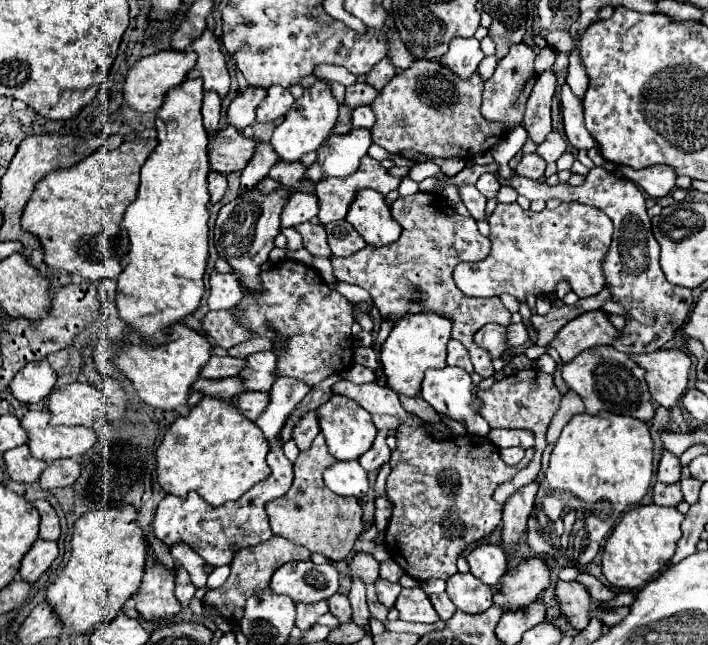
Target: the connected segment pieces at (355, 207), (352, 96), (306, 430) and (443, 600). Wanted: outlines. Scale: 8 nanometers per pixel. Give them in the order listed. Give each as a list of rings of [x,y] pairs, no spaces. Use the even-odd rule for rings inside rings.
[[[369,188],[357,192],[355,202],[349,206],[347,222],[365,238],[367,244],[385,246],[399,238],[401,226],[391,216],[391,208],[381,192]]]
[[[357,82],[357,84],[347,88],[345,104],[351,106],[351,108],[363,106],[363,104],[371,104],[377,98],[377,94],[379,94],[379,90],[369,88],[369,84],[365,84],[365,82]]]
[[[317,410],[313,412],[307,412],[299,422],[297,426],[293,428],[293,440],[297,442],[299,450],[307,450],[313,442],[313,438],[321,432],[319,424],[317,424]]]
[[[445,592],[443,594],[431,594],[429,600],[431,600],[431,604],[437,610],[441,620],[449,620],[449,616],[453,616],[453,612],[457,610]]]

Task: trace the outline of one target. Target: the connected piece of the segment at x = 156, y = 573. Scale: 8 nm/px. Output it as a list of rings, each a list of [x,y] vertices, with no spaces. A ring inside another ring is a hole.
[[[153,564],[145,570],[143,582],[133,600],[141,616],[149,622],[161,622],[181,612],[173,588],[173,572],[161,564]]]

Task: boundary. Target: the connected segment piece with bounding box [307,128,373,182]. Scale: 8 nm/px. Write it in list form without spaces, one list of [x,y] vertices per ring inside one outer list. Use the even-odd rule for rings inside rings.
[[[353,128],[347,134],[329,136],[317,150],[317,162],[307,168],[307,178],[319,182],[323,176],[349,176],[357,170],[371,142],[371,132],[367,128]]]

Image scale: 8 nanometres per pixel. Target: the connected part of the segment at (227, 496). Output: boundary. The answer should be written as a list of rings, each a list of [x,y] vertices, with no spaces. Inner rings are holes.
[[[203,396],[187,416],[179,416],[171,424],[157,448],[157,480],[169,494],[187,496],[195,490],[209,504],[219,506],[241,498],[253,484],[267,480],[267,452],[269,446],[261,430],[245,418],[233,402]]]

